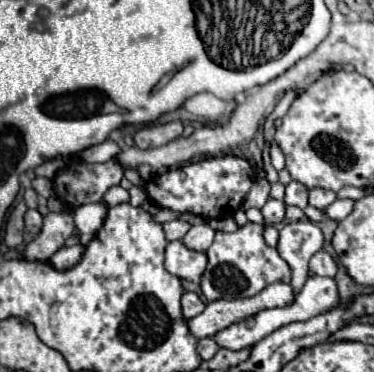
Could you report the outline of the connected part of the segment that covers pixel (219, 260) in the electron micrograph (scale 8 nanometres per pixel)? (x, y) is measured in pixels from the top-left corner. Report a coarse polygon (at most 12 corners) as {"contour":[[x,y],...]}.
{"contour":[[265,225],[215,233],[201,277],[207,301],[291,281]]}

